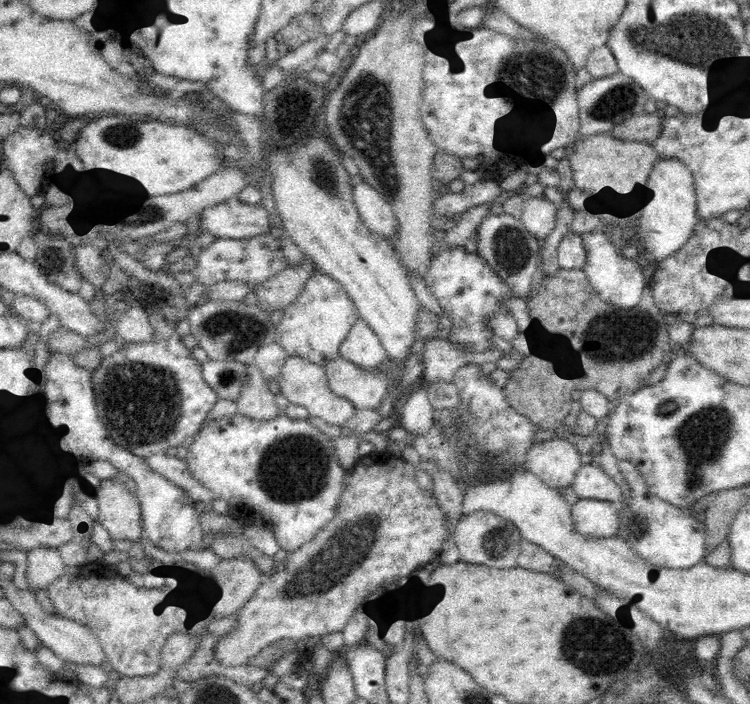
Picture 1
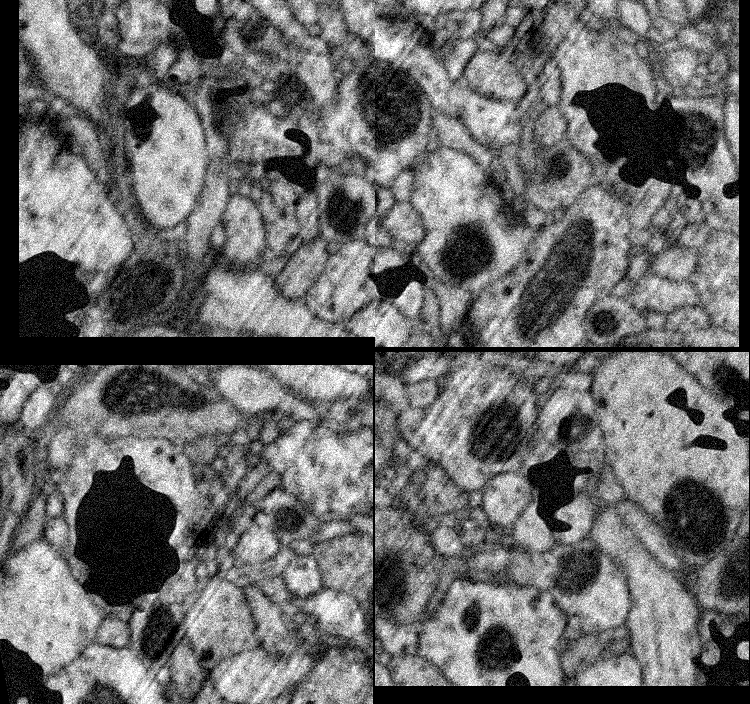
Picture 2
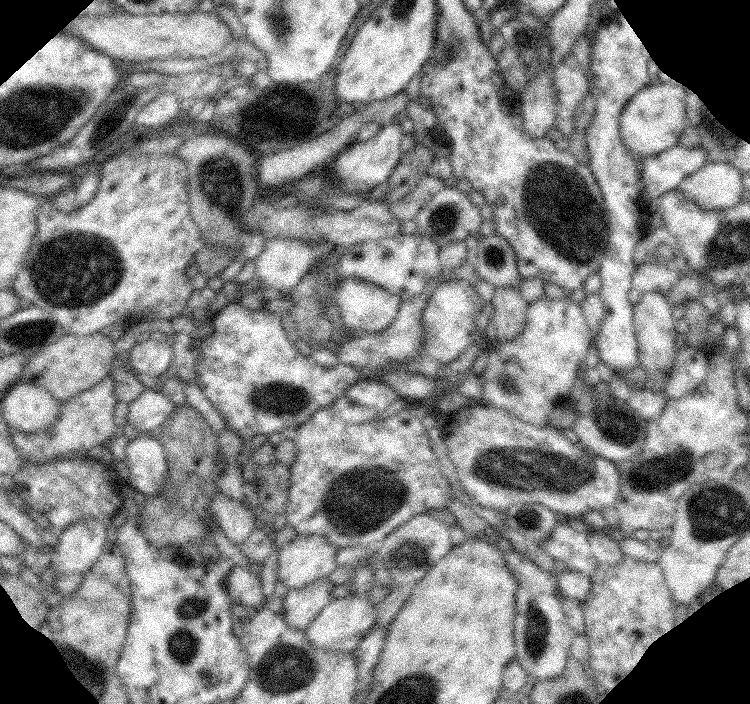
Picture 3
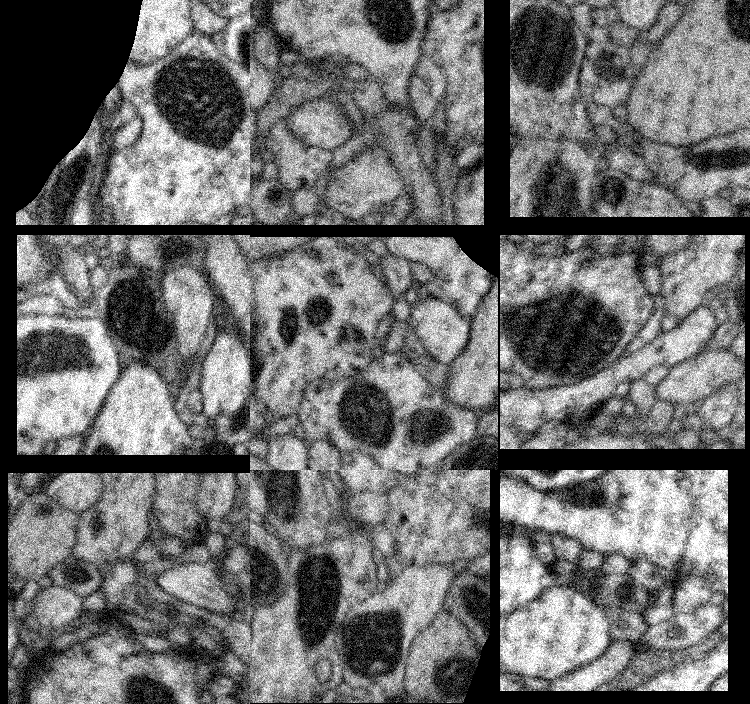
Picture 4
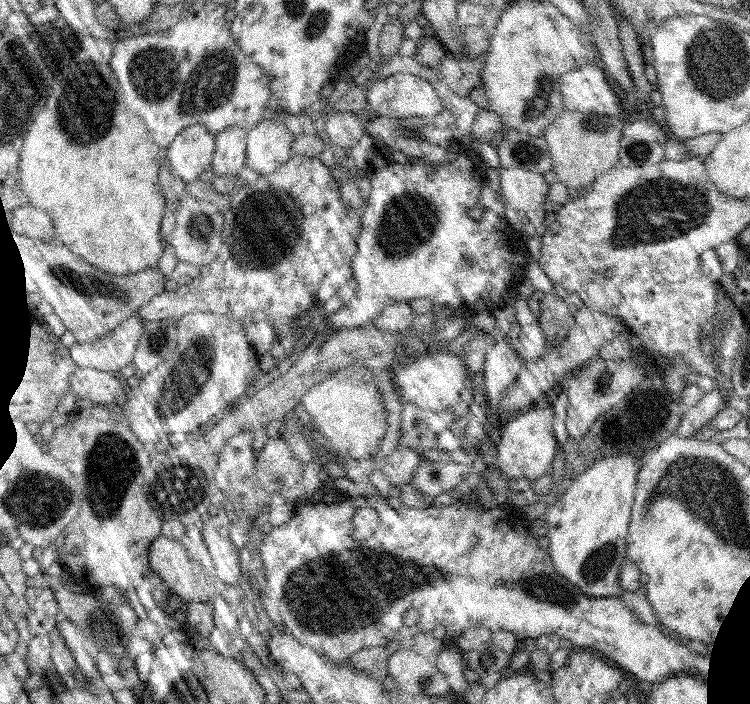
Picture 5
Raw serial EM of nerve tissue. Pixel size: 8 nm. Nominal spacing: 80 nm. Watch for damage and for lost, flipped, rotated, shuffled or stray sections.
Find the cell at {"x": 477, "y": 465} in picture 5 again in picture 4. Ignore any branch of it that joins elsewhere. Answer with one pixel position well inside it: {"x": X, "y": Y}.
{"x": 270, "y": 199}

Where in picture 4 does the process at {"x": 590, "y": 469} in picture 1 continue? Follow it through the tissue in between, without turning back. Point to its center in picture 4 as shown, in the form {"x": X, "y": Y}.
{"x": 325, "y": 459}

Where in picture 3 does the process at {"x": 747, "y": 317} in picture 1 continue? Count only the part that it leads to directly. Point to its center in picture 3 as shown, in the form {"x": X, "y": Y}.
{"x": 80, "y": 548}

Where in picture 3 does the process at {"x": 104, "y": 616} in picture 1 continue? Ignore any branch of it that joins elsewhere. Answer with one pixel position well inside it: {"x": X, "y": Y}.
{"x": 652, "y": 483}

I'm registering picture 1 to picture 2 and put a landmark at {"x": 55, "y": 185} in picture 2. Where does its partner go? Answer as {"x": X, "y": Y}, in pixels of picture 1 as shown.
{"x": 177, "y": 40}

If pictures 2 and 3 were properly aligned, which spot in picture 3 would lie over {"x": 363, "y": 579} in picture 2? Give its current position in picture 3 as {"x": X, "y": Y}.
{"x": 185, "y": 456}

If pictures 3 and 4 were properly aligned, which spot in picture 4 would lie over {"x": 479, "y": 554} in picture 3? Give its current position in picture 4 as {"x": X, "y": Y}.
{"x": 644, "y": 128}

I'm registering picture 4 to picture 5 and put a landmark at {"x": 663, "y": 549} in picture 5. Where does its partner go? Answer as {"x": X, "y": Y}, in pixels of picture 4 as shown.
{"x": 52, "y": 418}

